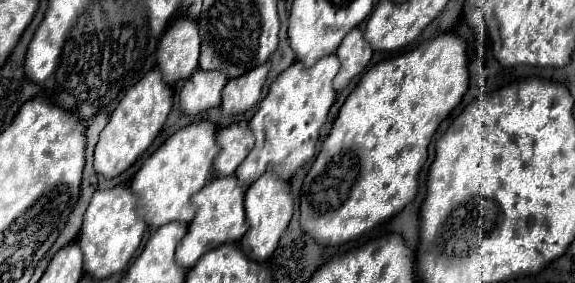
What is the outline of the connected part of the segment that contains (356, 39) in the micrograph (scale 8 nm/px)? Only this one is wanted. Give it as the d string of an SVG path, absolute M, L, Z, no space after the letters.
M352 29L340 43L336 57L340 59L342 67L340 67L338 75L334 77L334 89L342 91L356 75L360 75L364 71L364 67L372 59L372 47L364 39L360 29Z

